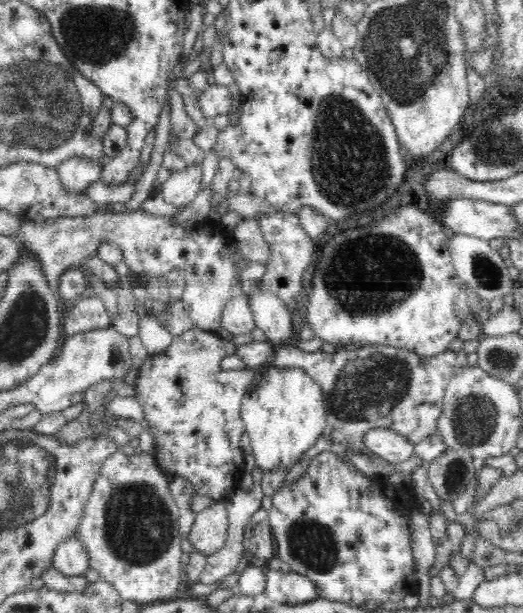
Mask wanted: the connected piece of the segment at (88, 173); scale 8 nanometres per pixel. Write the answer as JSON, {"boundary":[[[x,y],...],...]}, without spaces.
{"boundary":[[[74,156],[58,164],[56,169],[66,192],[84,194],[88,186],[100,180],[102,163]]]}

